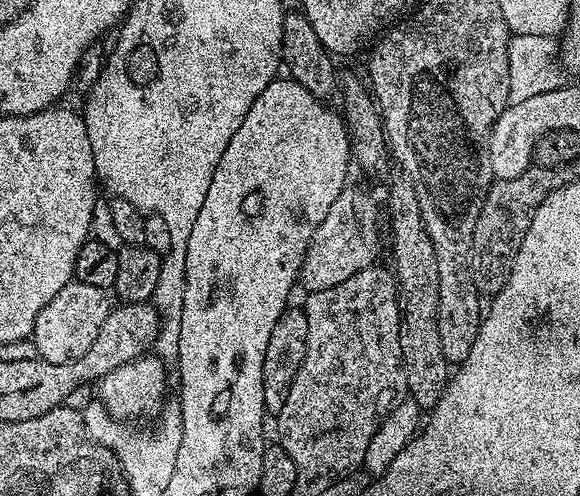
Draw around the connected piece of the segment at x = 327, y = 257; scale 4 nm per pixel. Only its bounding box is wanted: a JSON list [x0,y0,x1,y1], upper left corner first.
[300,185,382,292]

